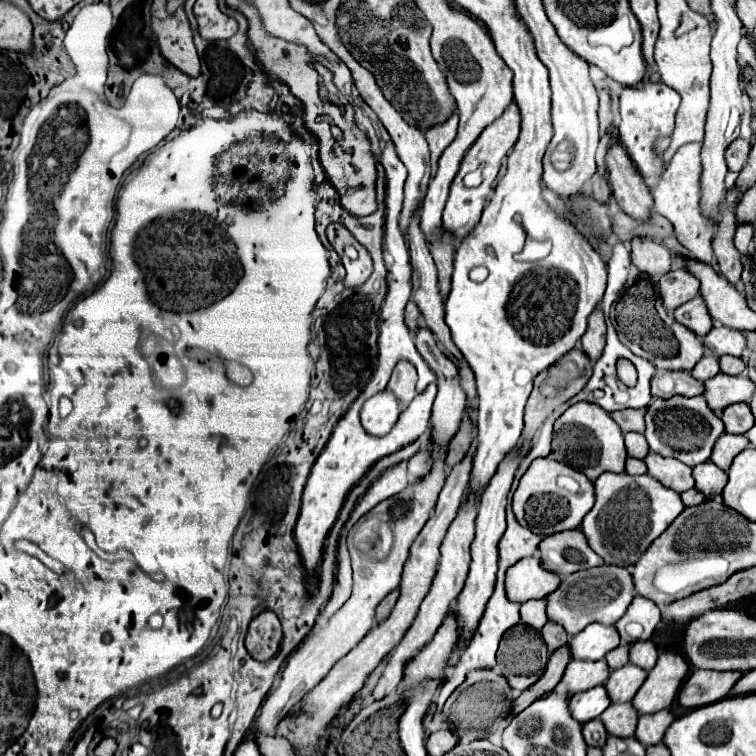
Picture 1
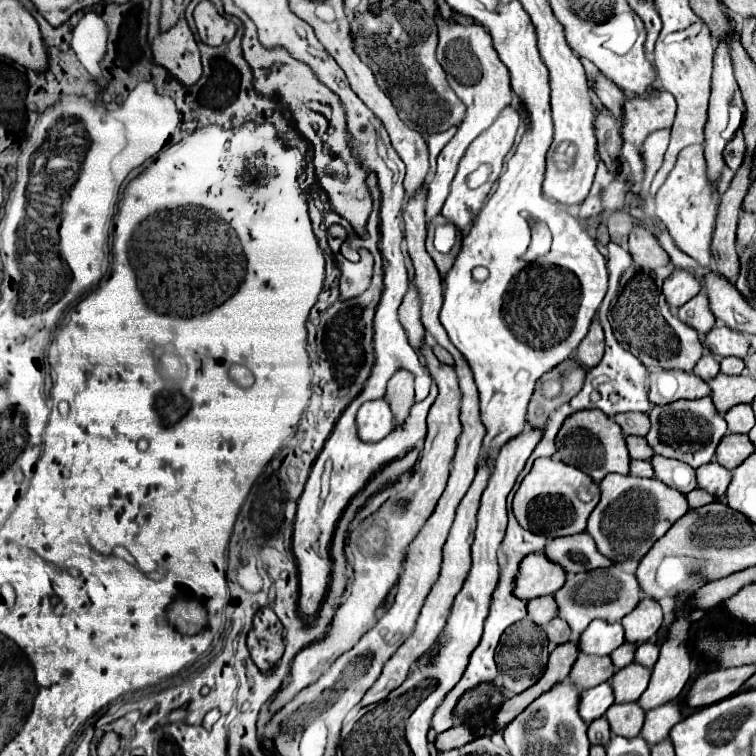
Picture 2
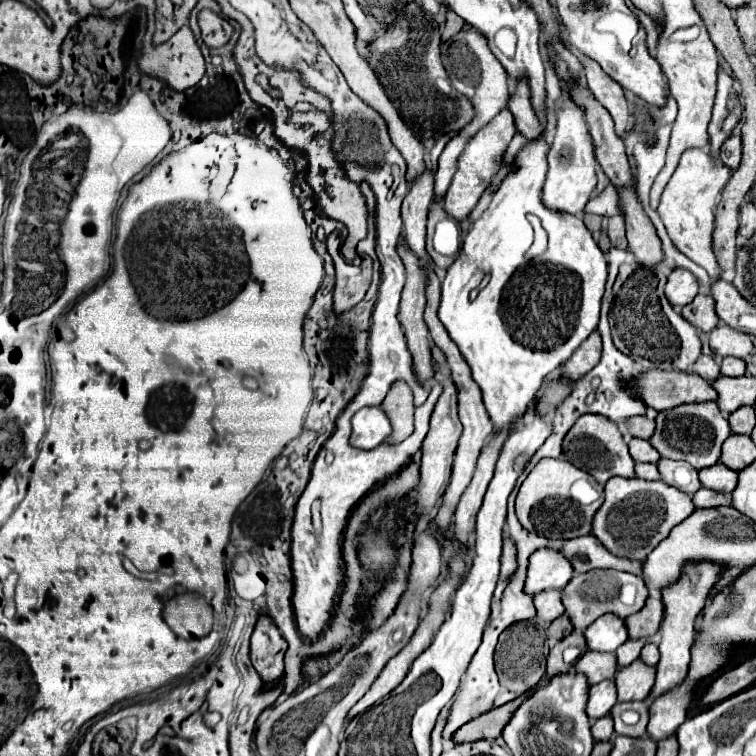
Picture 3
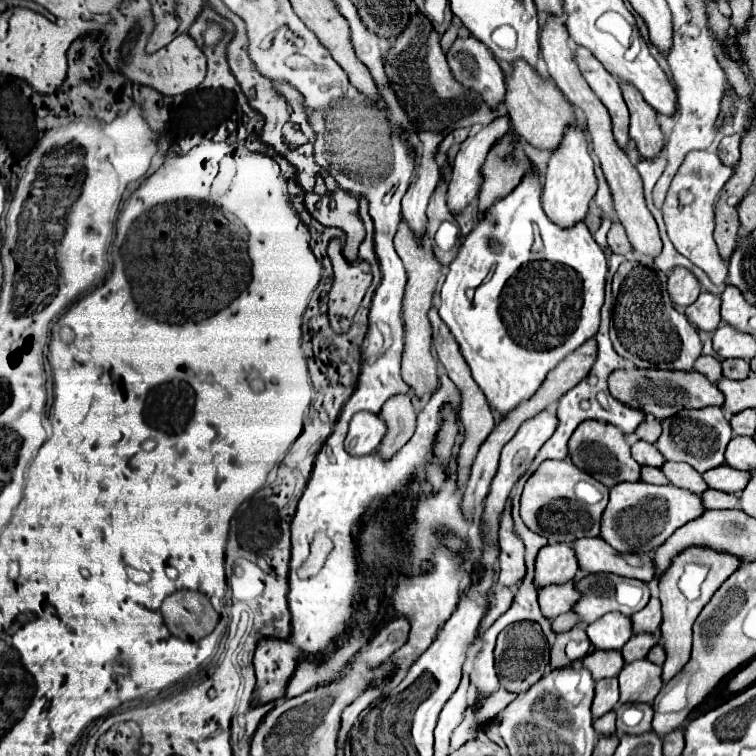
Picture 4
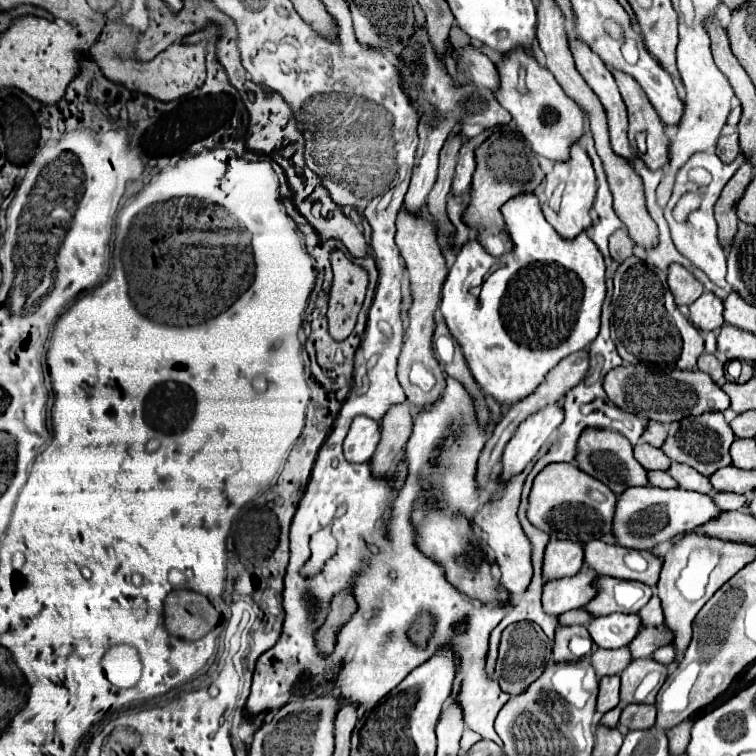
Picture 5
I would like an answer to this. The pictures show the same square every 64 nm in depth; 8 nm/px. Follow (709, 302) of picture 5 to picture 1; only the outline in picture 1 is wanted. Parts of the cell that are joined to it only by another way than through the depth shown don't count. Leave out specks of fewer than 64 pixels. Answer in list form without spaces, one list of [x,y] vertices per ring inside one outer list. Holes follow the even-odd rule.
[[[696,296],[692,302],[686,302],[680,308],[676,308],[674,318],[686,328],[690,328],[698,338],[706,336],[706,332],[710,332],[712,328],[712,318],[708,314],[708,308],[702,296]]]

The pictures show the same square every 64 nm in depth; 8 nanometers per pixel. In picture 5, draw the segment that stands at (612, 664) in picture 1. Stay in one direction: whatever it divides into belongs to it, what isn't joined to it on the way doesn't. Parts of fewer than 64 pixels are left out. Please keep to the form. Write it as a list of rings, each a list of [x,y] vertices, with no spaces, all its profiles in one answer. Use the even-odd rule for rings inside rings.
[[[642,628],[638,636],[628,644],[628,650],[632,654],[632,660],[636,658],[648,658],[658,648],[658,628]]]

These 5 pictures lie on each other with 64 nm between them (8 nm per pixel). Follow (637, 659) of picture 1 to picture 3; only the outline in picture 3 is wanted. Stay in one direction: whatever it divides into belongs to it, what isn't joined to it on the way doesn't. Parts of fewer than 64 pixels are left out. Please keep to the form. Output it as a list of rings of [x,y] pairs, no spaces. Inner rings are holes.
[[[648,642],[648,644],[642,648],[640,660],[644,660],[648,666],[656,666],[656,664],[658,664],[658,660],[660,660],[660,654],[658,654],[658,646]]]

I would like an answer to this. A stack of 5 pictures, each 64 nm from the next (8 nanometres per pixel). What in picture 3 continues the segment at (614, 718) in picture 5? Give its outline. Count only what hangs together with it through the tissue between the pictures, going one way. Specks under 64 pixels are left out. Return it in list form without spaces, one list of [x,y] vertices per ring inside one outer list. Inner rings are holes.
[[[604,716],[592,724],[592,736],[596,742],[610,742],[614,738],[614,726],[612,718]]]

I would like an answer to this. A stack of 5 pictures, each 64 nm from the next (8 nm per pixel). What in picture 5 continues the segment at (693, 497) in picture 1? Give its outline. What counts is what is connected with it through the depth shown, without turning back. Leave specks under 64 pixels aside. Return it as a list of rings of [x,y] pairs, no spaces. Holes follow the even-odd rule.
[[[716,492],[716,494],[712,494],[712,500],[720,510],[740,510],[746,504],[746,494]]]

